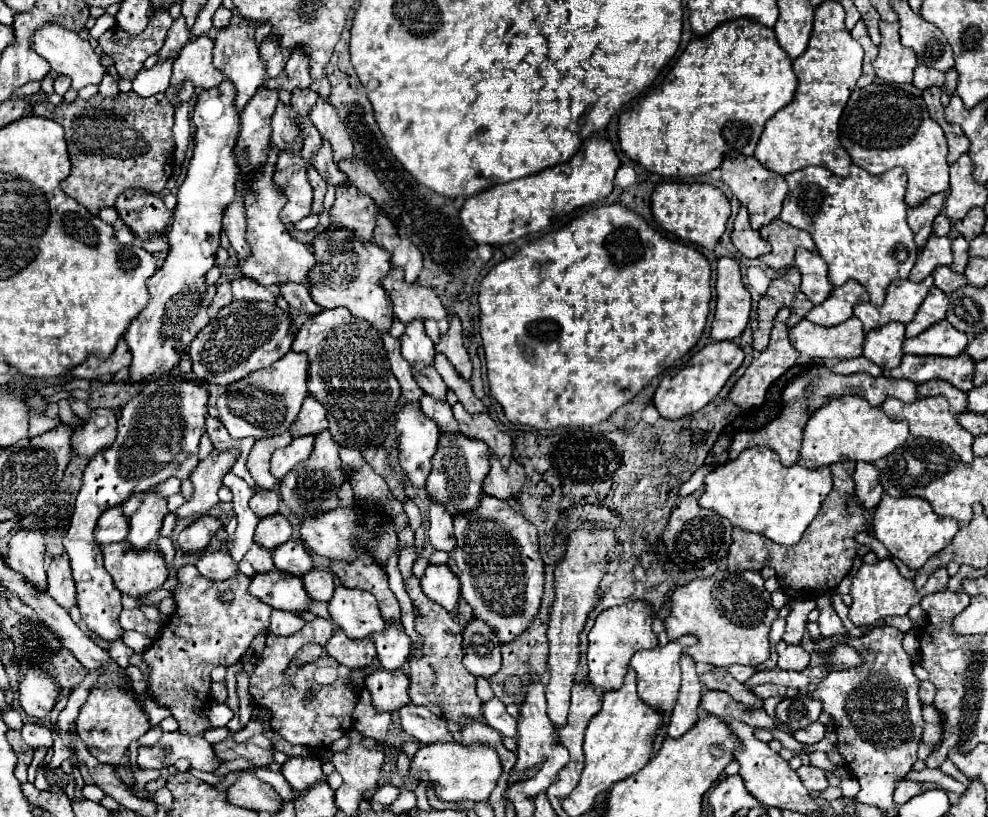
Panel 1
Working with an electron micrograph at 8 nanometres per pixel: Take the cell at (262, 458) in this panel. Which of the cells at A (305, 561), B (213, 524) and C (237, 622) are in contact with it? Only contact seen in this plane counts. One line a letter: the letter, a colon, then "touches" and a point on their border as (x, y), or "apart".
A: apart
B: apart
C: apart

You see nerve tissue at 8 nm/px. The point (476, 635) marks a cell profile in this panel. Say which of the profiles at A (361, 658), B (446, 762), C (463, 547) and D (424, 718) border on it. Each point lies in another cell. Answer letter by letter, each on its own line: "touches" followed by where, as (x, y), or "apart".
A: apart
B: apart
C: touches (490, 628)
D: apart

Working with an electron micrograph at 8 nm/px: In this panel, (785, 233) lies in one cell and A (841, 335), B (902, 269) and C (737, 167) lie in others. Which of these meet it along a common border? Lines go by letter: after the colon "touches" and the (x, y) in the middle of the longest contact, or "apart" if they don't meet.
A: apart
B: touches (801, 229)
C: touches (768, 223)

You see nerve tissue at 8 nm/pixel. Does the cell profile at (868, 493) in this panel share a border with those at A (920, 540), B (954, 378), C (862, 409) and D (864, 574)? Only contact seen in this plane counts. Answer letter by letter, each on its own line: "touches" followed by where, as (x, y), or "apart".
A: touches (879, 502)
B: apart
C: touches (865, 461)
D: apart

